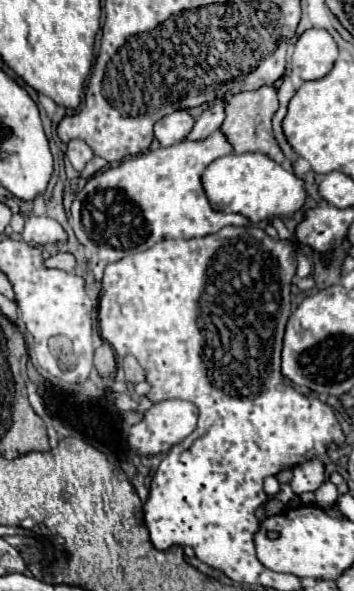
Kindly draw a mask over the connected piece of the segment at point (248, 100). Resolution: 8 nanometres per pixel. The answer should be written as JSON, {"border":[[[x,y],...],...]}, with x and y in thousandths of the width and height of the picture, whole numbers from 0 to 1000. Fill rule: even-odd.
{"border":[[[743,146],[732,152],[709,152],[709,156],[675,156],[653,166],[641,166],[636,173],[636,203],[624,210],[624,223],[636,227],[641,240],[658,247],[664,261],[692,261],[692,257],[737,257],[749,264],[760,264],[766,271],[777,271],[782,277],[805,281],[805,264],[788,254],[771,220],[766,220],[766,200],[777,196],[788,183],[782,173],[782,152],[771,146]]]}

